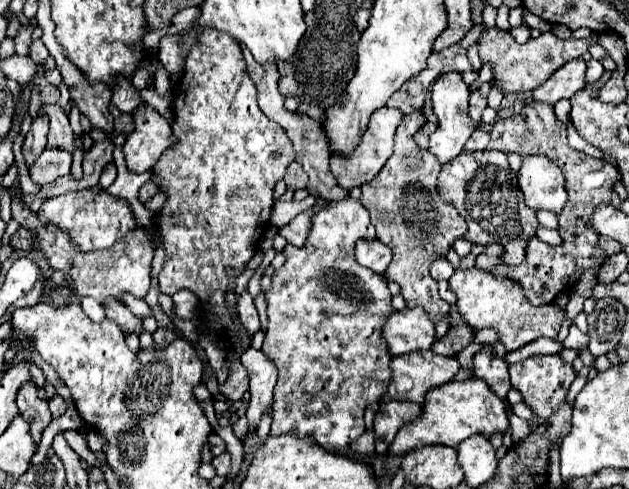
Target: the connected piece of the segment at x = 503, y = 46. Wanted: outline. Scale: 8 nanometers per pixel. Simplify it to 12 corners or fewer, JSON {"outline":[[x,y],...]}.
{"outline":[[483,30],[479,56],[505,94],[541,86],[599,36]]}

